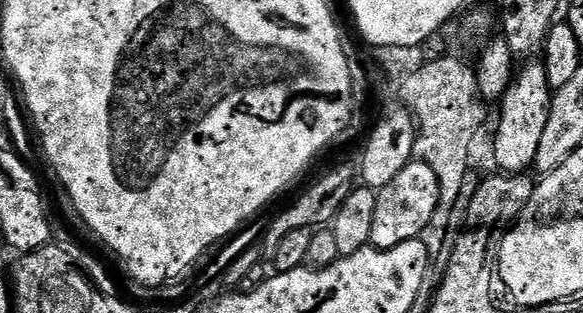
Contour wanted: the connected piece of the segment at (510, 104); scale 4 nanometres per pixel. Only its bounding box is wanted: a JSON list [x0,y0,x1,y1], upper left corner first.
[491,62,554,175]

